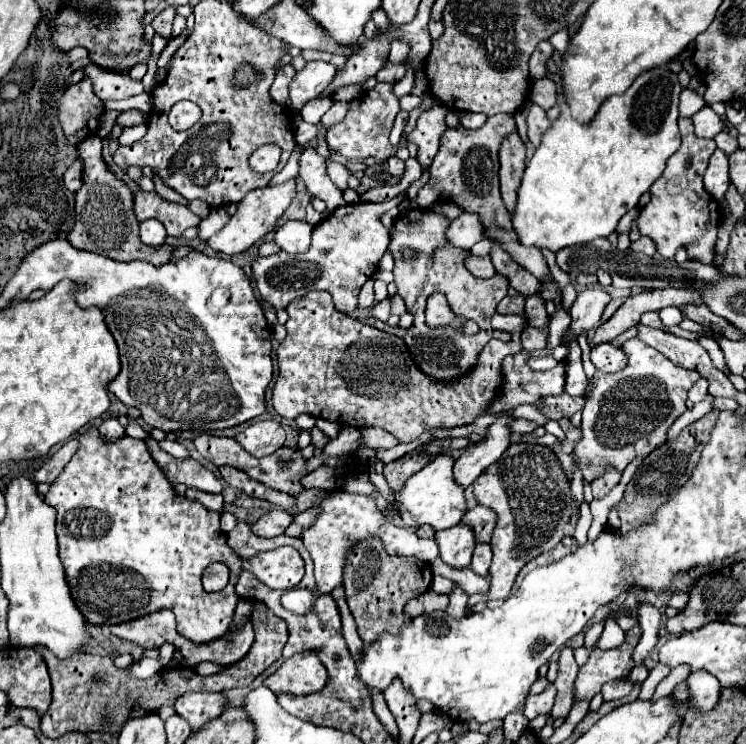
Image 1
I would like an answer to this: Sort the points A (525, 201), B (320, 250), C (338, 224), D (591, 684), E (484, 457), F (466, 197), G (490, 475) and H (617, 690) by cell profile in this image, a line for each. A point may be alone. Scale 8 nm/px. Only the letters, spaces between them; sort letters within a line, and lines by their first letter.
A
B C
D
E
F
G
H

